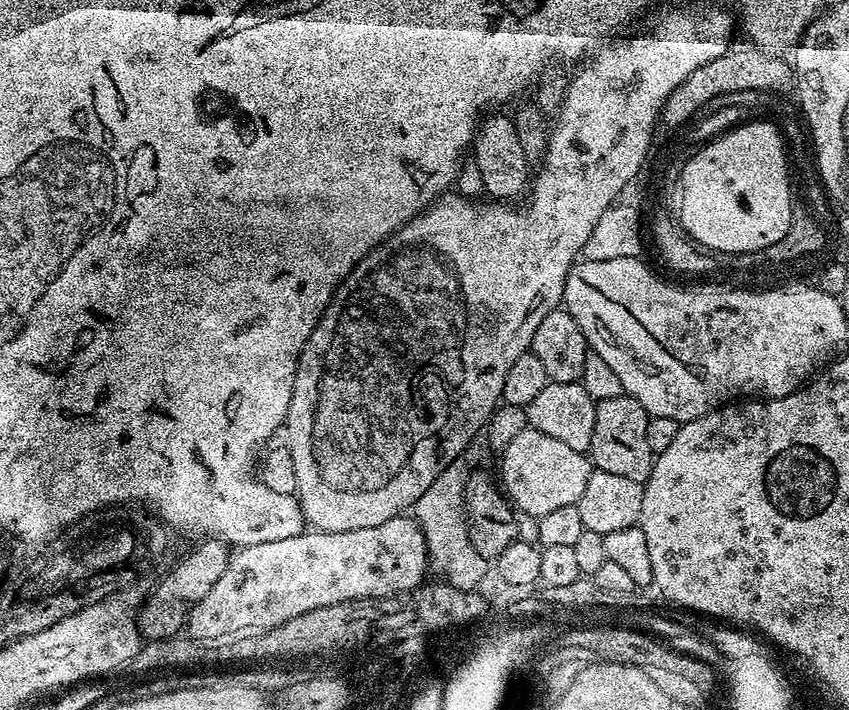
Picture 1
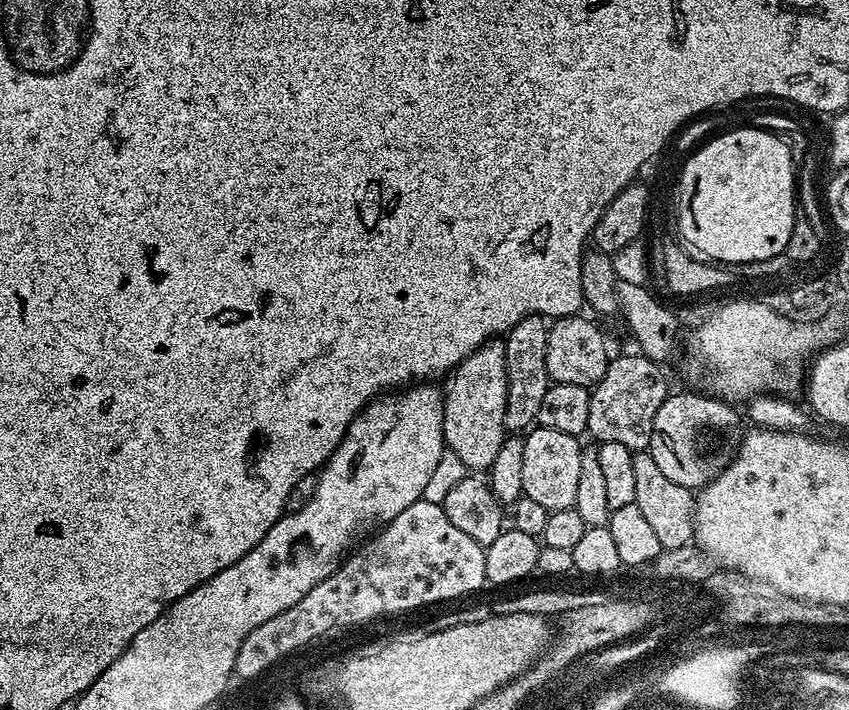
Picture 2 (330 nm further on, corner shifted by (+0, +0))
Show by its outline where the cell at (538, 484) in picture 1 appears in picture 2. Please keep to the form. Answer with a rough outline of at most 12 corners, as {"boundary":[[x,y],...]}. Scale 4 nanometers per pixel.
{"boundary":[[533,427],[522,490],[549,512],[576,507],[581,441]]}

